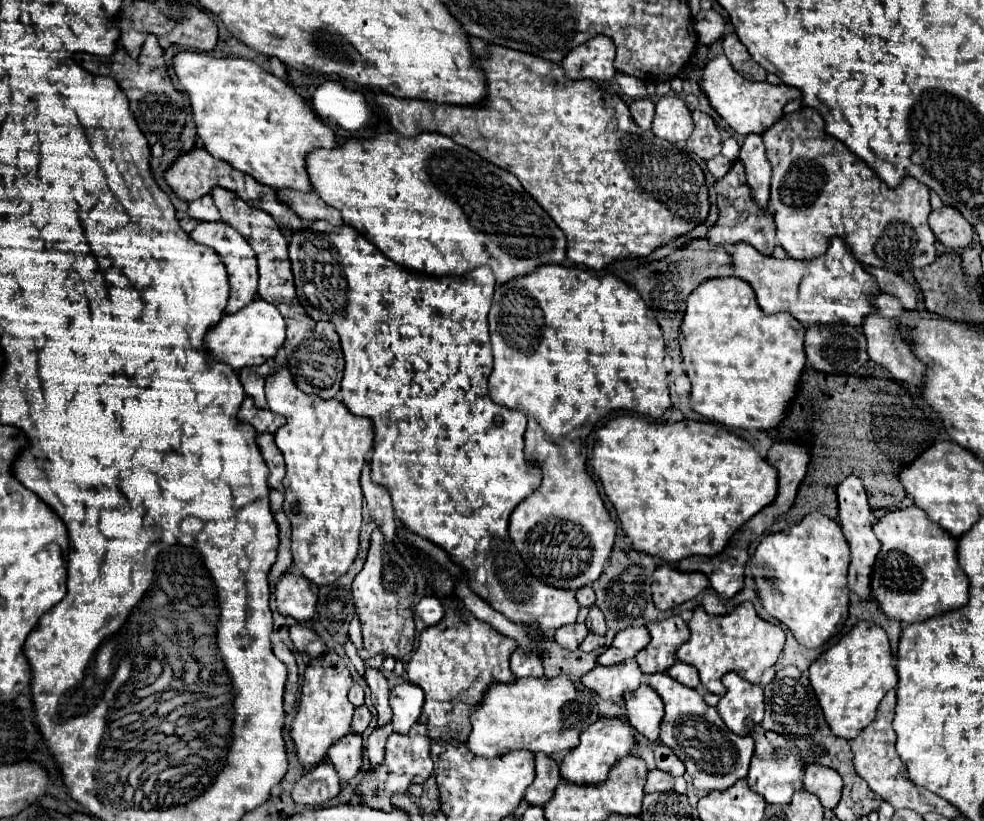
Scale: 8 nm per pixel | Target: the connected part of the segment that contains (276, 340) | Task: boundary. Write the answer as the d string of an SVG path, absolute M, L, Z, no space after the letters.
M254 299L244 309L240 309L234 315L224 315L214 327L210 327L206 335L206 349L214 359L220 359L222 363L232 365L234 371L240 371L244 367L256 367L262 365L266 359L274 357L284 343L286 337L286 323L276 305L266 303L264 299Z

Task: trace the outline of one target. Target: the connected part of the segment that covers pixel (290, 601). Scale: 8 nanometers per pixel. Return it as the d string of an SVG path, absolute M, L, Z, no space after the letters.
M292 571L284 573L276 583L276 603L282 615L290 615L294 621L304 623L316 613L316 593L310 581Z

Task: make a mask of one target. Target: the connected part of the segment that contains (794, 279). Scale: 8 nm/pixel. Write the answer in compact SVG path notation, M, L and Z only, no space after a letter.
M838 237L830 240L824 255L812 261L800 261L792 257L776 259L772 255L762 255L748 243L736 243L730 257L734 275L752 285L764 315L786 311L794 315L804 327L810 327L812 323L844 323L858 327L864 315L874 311L870 295L878 293L876 281L868 271L864 271L862 263L856 261L844 241Z

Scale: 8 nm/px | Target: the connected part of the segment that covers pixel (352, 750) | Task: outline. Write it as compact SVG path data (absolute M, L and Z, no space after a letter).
M348 733L328 749L328 759L334 763L342 783L350 781L362 765L362 737Z

